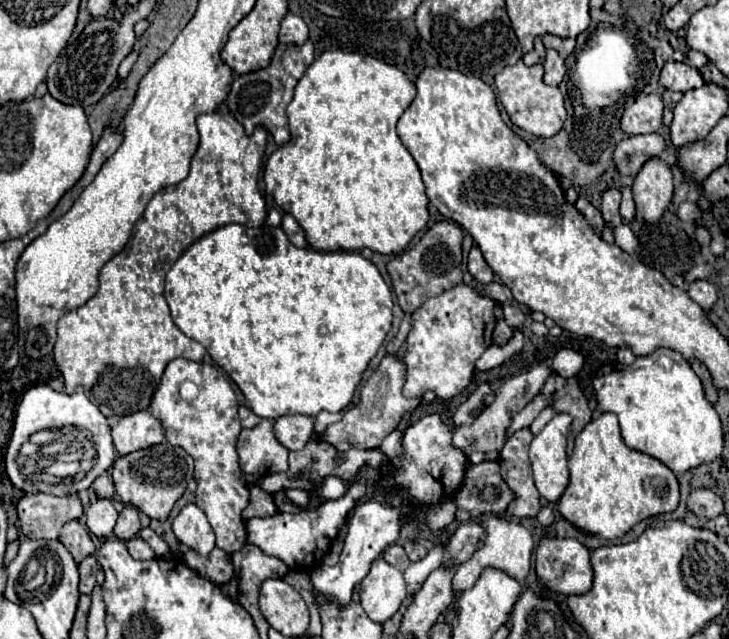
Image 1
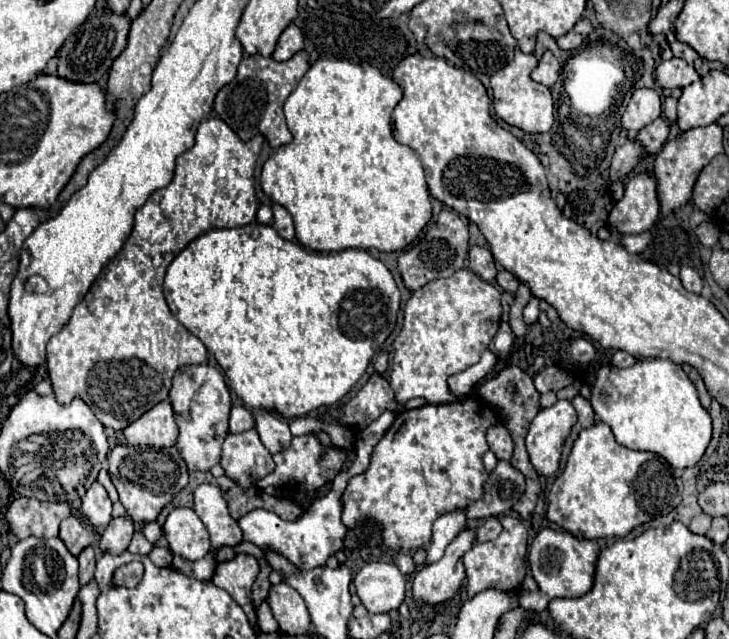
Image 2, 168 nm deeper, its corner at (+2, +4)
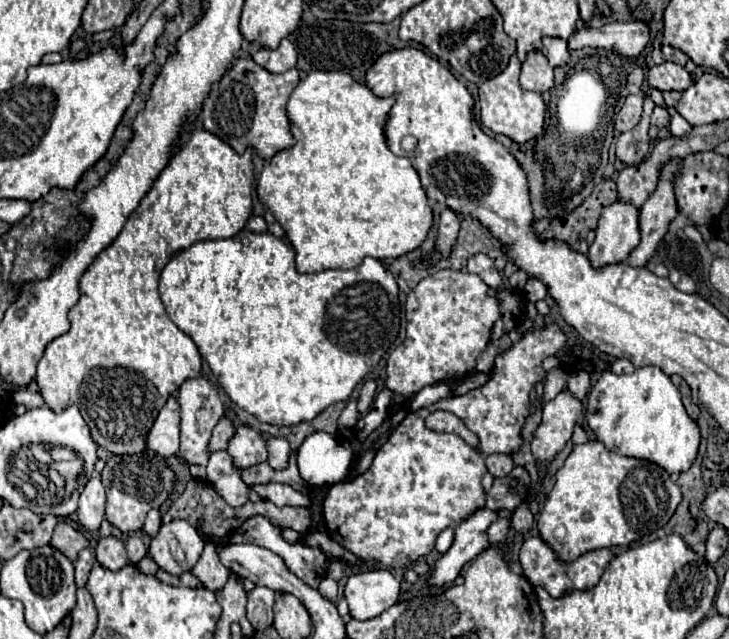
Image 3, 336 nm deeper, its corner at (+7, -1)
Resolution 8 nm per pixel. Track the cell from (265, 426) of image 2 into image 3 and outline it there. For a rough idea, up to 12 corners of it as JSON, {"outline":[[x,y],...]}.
{"outline":[[236,426],[228,454],[244,470],[266,462],[266,440],[250,426]]}

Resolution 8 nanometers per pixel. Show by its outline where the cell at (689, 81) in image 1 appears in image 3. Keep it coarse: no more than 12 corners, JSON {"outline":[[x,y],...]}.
{"outline":[[674,62],[650,68],[648,82],[658,90],[692,84],[686,68]]}

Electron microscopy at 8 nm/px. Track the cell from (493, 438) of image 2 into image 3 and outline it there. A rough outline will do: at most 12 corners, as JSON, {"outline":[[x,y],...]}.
{"outline":[[506,454],[486,458],[488,472],[494,478],[506,476],[514,464]]}

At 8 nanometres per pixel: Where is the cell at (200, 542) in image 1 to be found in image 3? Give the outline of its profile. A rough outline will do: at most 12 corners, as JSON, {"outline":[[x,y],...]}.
{"outline":[[186,520],[160,526],[148,554],[172,576],[194,568],[204,548]]}

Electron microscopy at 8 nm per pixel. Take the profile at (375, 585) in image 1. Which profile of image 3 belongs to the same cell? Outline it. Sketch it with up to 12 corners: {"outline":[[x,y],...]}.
{"outline":[[390,570],[348,578],[350,616],[370,620],[398,602],[400,582]]}

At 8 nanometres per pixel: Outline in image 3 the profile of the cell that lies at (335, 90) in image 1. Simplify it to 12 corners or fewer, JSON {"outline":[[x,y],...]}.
{"outline":[[294,88],[256,190],[298,272],[400,258],[432,208],[386,146],[394,96]]}

